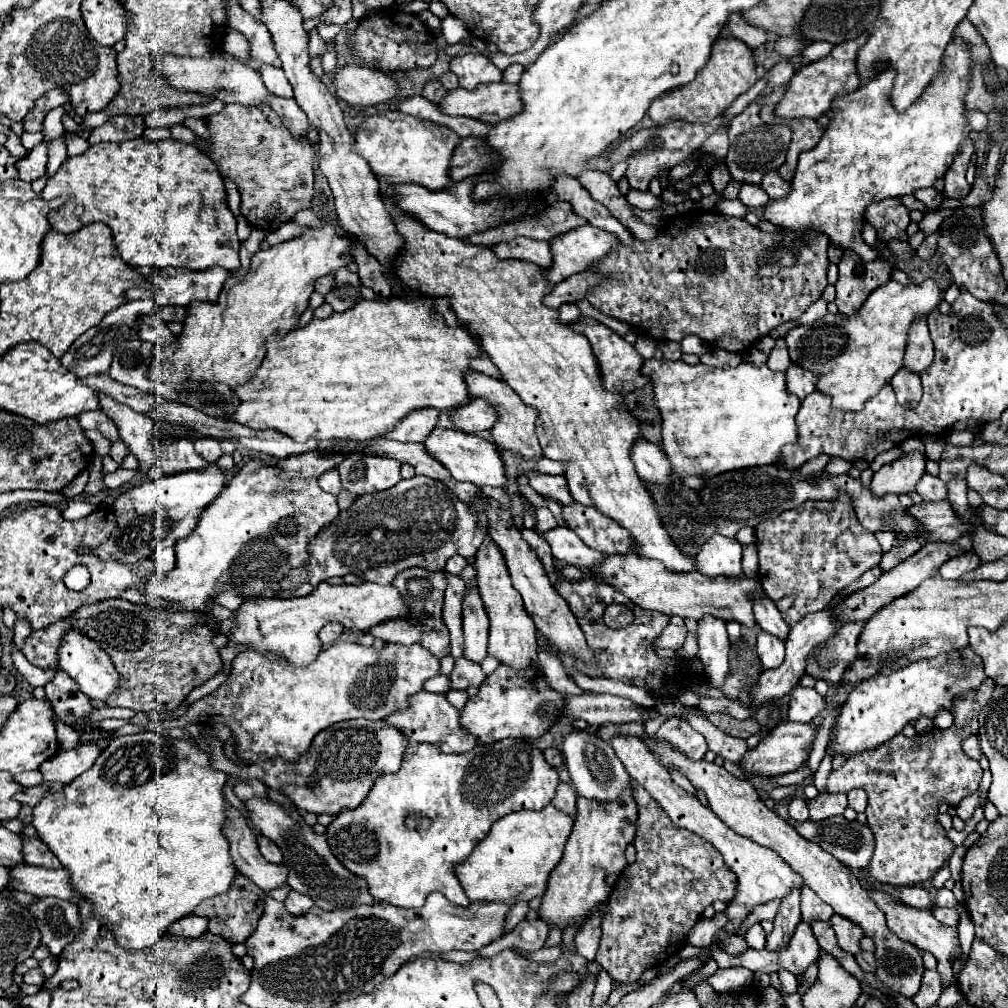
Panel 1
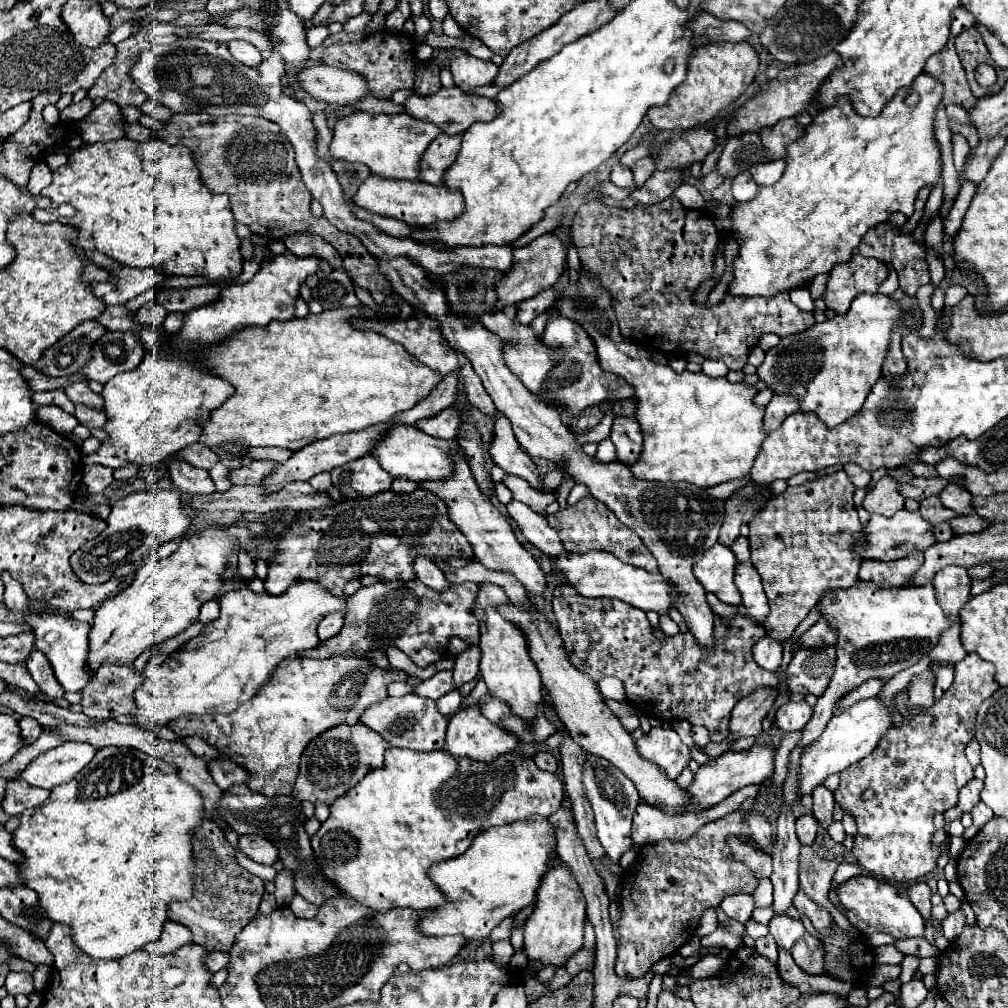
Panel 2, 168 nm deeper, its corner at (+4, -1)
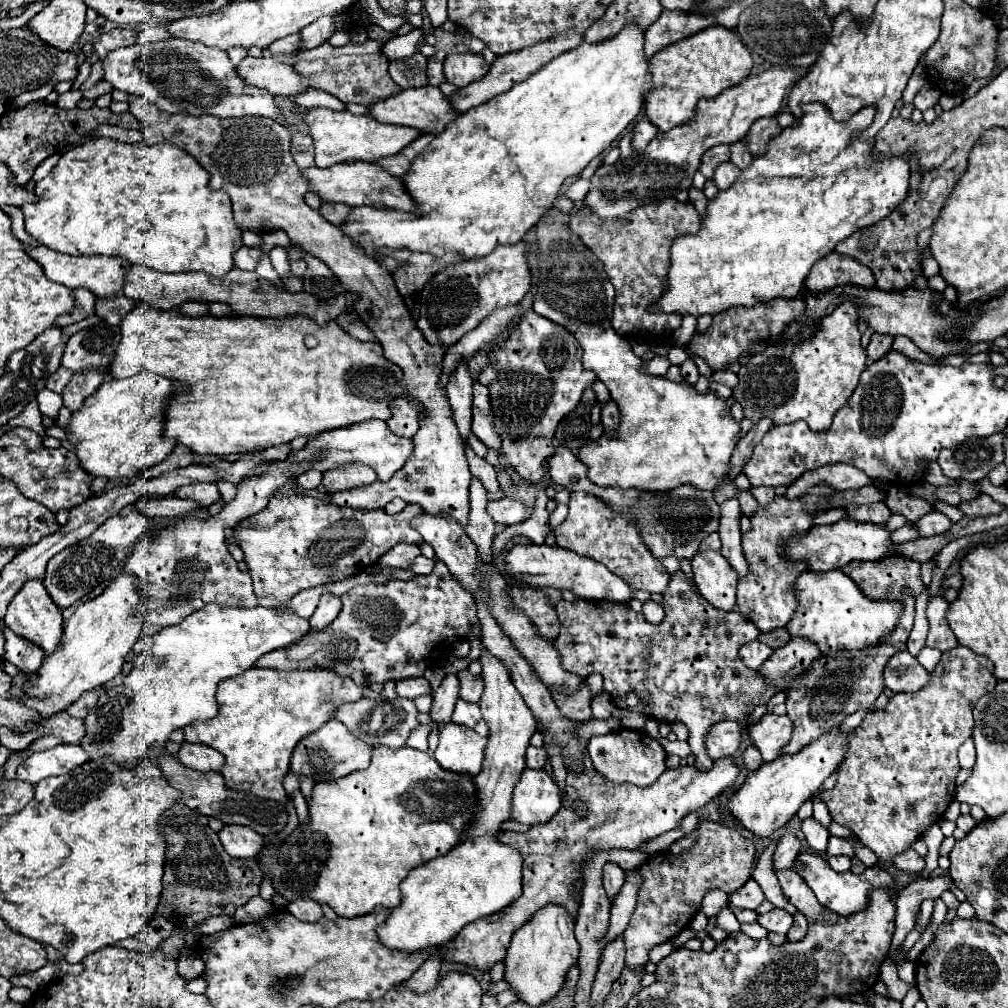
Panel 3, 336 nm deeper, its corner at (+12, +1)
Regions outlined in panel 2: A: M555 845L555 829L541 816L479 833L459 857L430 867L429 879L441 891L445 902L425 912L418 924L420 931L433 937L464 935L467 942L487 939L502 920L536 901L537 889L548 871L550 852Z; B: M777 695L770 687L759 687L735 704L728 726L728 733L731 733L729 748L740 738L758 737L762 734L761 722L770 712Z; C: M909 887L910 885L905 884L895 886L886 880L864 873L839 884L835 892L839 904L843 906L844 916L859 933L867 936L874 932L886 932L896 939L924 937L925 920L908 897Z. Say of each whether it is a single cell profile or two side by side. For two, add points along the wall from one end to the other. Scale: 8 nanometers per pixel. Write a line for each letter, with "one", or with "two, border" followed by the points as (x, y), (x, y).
A: one
B: one
C: one

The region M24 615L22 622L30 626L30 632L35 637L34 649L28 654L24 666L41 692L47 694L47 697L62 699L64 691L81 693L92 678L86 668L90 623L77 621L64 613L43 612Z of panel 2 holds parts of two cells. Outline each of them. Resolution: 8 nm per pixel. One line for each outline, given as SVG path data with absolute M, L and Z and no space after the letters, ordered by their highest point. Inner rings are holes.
M43 612L43 614L24 613L24 615L22 622L30 626L30 632L35 637L34 649L47 656L54 670L55 678L63 687L63 691L81 693L92 678L86 668L90 623L77 621L77 619L71 618L71 615L64 613L49 614L49 612Z
M37 649L31 650L24 666L41 689L41 692L47 694L47 697L63 699L63 687L59 685L51 663L43 652Z

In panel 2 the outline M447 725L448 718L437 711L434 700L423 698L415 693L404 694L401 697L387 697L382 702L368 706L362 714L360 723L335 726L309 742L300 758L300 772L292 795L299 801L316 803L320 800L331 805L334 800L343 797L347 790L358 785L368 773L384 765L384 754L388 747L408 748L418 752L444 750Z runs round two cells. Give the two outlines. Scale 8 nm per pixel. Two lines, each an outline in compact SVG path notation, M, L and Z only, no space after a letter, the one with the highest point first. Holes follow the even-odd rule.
M410 693L401 697L387 697L382 702L368 706L362 714L360 724L381 735L389 747L431 752L444 750L448 718L437 711L434 700Z
M343 724L326 730L309 742L303 751L292 795L299 801L316 803L320 800L331 805L347 790L358 785L368 773L384 765L384 754L388 747L389 743L381 735L364 724Z

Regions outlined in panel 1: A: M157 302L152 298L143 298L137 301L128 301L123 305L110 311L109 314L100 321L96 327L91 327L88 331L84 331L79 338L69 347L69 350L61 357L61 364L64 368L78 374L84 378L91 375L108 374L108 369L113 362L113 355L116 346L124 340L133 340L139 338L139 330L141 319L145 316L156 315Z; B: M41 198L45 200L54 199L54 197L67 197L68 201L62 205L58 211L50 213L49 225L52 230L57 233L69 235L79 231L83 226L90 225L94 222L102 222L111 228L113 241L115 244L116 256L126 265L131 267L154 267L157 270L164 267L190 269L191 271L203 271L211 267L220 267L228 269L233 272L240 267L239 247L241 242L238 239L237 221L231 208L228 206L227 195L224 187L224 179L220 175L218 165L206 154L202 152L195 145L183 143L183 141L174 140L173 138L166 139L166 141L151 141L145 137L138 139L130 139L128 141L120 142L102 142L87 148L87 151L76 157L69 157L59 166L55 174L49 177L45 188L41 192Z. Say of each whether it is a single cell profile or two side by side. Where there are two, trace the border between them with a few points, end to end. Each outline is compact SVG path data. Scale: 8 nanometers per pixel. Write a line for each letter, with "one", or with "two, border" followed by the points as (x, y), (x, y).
A: one
B: one

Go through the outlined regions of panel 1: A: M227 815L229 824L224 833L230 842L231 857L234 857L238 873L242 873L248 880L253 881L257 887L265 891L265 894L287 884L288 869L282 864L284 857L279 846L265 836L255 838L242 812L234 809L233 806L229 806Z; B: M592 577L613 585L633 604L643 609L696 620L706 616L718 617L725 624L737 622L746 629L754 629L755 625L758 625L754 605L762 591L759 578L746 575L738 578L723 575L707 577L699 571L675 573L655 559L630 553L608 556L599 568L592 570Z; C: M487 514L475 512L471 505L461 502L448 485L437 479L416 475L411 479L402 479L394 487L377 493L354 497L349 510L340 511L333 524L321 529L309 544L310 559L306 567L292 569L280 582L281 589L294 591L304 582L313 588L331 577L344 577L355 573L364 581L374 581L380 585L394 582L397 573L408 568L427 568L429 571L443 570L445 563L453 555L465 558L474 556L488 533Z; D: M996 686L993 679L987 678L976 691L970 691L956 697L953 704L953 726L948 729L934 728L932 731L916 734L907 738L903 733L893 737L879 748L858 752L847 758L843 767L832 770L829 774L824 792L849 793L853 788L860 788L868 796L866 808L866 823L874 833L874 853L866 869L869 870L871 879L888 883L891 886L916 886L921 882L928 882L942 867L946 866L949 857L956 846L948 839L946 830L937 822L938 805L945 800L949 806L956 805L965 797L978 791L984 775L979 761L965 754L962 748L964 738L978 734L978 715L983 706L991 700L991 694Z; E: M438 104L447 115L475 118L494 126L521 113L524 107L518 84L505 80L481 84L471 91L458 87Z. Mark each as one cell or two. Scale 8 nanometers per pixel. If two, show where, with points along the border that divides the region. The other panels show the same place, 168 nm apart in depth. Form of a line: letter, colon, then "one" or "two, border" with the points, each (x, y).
A: two, border (257, 838), (256, 843), (260, 854), (270, 862), (281, 864)
B: one
C: one
D: one
E: one

